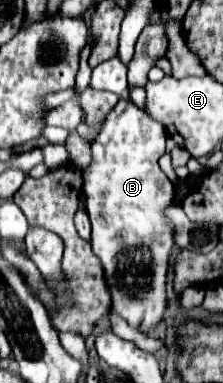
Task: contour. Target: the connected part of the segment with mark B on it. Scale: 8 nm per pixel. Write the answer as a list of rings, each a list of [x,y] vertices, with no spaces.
[[[120,97],[92,143],[90,165],[82,171],[82,193],[86,193],[86,209],[92,223],[92,251],[104,269],[112,297],[110,309],[144,335],[164,319],[168,307],[166,277],[172,249],[176,247],[176,227],[164,213],[174,203],[176,191],[158,167],[164,151],[164,125],[148,117],[130,99]]]

